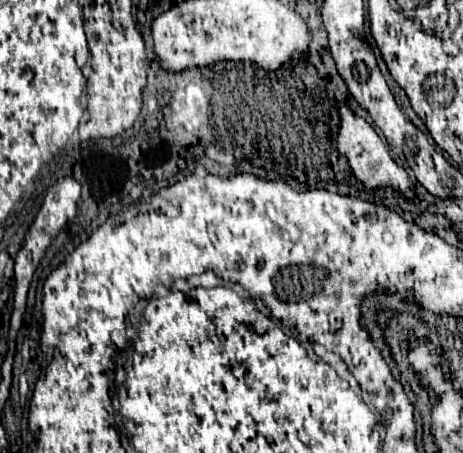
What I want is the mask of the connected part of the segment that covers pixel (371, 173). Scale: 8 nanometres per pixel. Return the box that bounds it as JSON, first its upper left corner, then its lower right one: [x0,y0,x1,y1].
[337,107,415,199]

